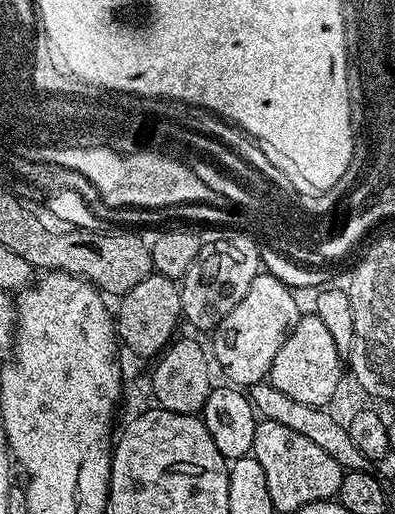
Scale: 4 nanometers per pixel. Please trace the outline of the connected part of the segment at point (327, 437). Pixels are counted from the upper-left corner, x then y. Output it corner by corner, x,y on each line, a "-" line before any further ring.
267,381
247,388
246,394
263,418
278,421
278,425
287,425
288,428
294,429
294,433
302,433
302,437
314,441
314,445
319,445
324,452
330,453
330,457
334,457
334,461
338,461
338,465
343,467
345,472
373,470
373,460
366,458
362,449
354,445
347,426
343,422
339,423
331,415
331,410
314,405
302,405
302,401
294,401
294,397
286,397
286,393
274,389
274,385

